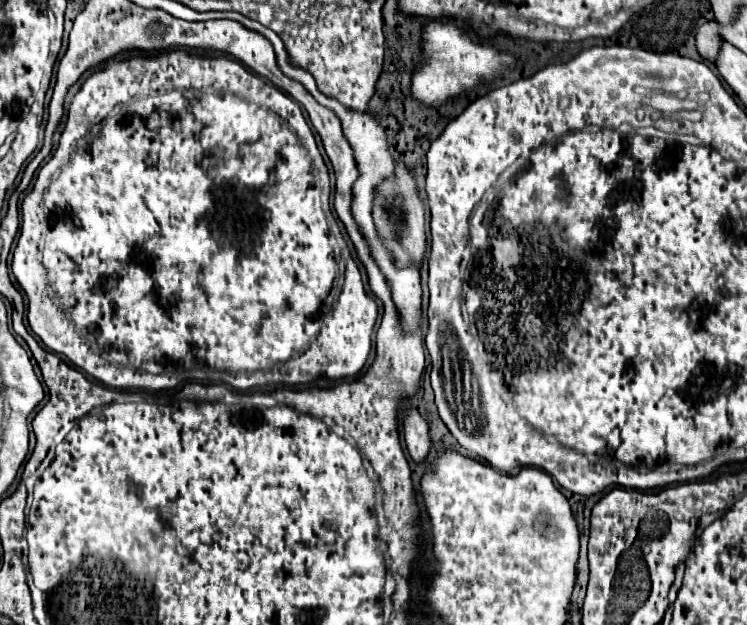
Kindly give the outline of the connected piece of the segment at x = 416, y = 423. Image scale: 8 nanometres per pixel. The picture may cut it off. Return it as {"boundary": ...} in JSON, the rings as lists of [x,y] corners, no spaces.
{"boundary":[[[408,409],[404,417],[404,435],[406,435],[406,445],[410,451],[410,457],[416,463],[422,463],[428,453],[430,453],[430,433],[428,433],[428,423],[420,417],[416,409]]]}

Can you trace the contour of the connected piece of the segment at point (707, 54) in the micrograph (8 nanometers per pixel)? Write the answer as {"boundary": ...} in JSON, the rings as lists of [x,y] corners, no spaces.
{"boundary":[[[708,21],[704,25],[698,27],[698,33],[696,33],[696,49],[698,53],[702,55],[702,59],[714,63],[718,53],[720,53],[720,43],[722,43],[722,35],[718,31],[718,25],[716,21]]]}

